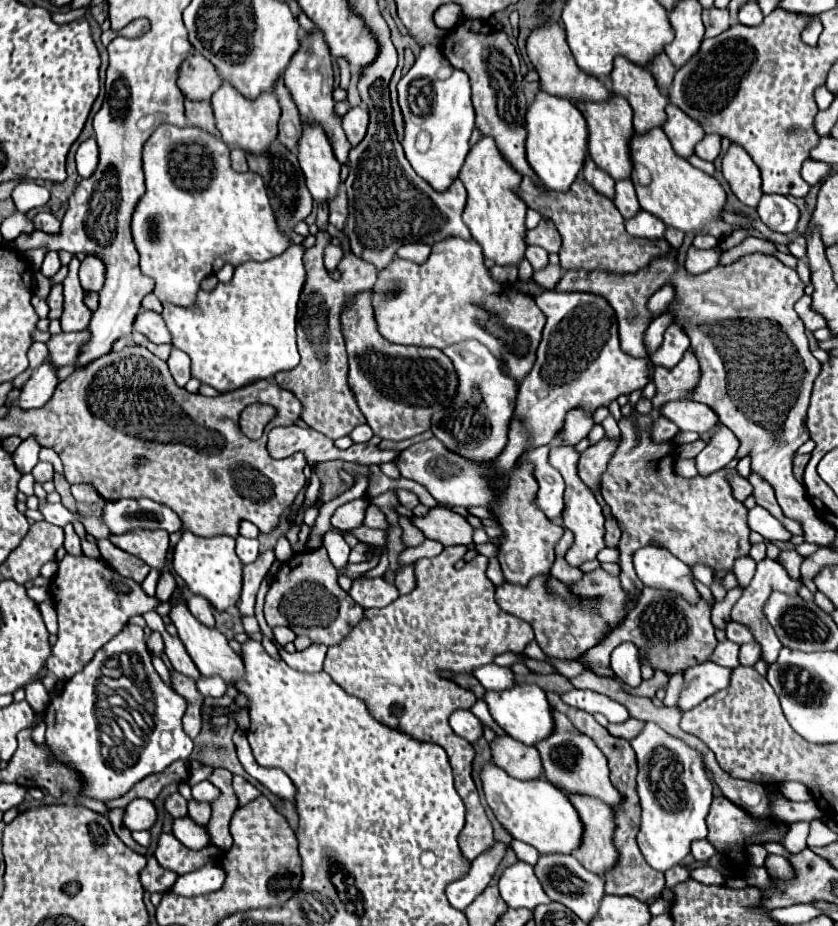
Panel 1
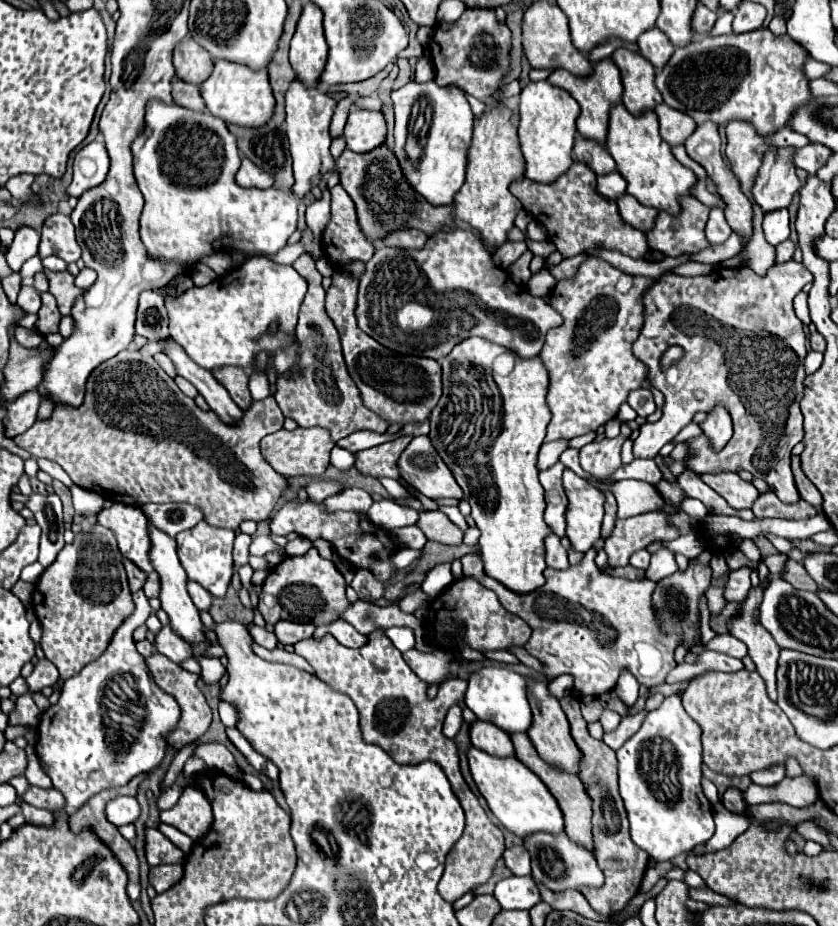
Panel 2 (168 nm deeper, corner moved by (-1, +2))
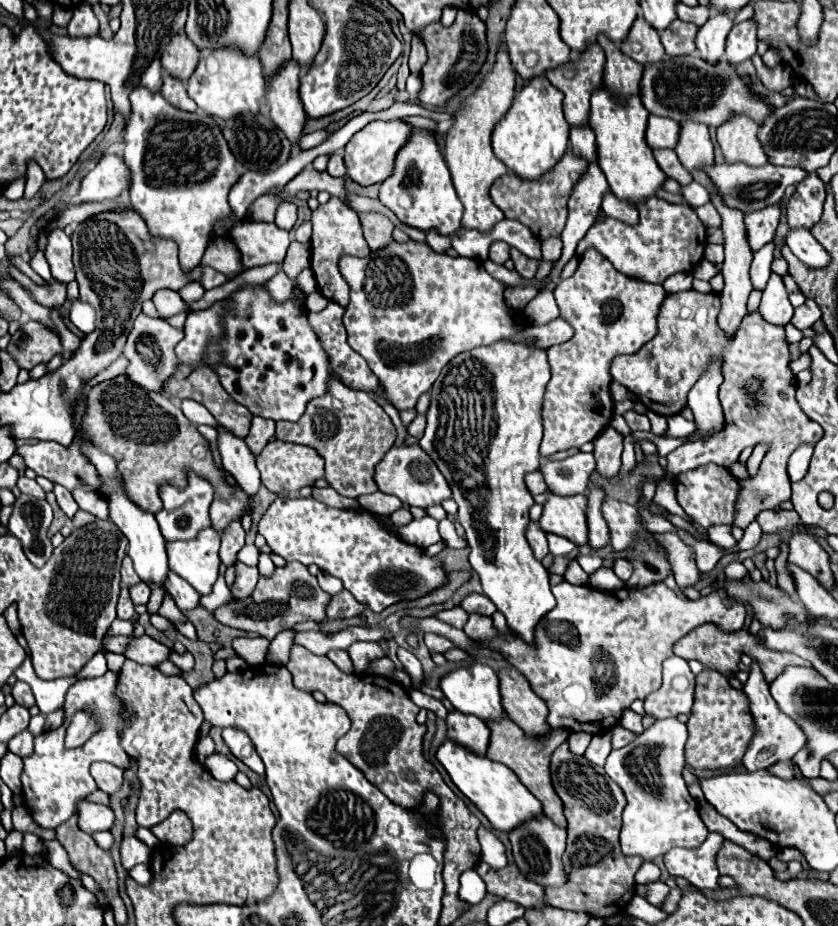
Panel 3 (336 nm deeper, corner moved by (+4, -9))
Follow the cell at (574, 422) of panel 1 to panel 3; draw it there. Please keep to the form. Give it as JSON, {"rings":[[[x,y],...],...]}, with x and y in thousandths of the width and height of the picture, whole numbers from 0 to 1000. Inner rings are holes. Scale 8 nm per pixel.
{"rings":[[[643,508],[629,512],[629,514],[626,514],[626,523],[629,523],[629,527],[631,527],[631,531],[634,531],[636,536],[641,536],[641,533],[646,533],[646,531],[653,529],[653,523],[650,523],[650,518],[648,518],[648,514],[646,514]]]}

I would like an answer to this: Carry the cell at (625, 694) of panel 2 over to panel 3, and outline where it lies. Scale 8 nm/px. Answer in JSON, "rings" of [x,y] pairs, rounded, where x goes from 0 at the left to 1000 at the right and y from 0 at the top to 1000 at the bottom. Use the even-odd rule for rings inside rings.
{"rings":[[[748,765],[748,769],[743,771],[743,775],[741,775],[741,784],[743,786],[748,786],[748,788],[753,788],[753,790],[760,790],[760,793],[765,793],[767,790],[767,782],[765,782],[765,771],[760,771],[760,769],[755,769],[753,765]]]}

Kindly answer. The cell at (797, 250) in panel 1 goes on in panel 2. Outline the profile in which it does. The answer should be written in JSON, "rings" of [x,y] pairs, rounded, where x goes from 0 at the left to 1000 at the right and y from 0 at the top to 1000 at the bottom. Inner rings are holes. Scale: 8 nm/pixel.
{"rings":[[[940,258],[940,260],[936,260],[933,265],[926,265],[926,284],[938,284],[938,282],[943,282],[945,280],[945,273],[947,273],[947,269],[950,269],[950,265]]]}

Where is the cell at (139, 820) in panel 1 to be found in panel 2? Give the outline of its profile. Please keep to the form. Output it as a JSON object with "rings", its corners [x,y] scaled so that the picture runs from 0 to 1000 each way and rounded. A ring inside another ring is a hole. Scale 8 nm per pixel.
{"rings":[[[138,861],[126,867],[126,884],[138,893],[160,889],[165,880],[167,880],[167,871],[160,861]]]}

